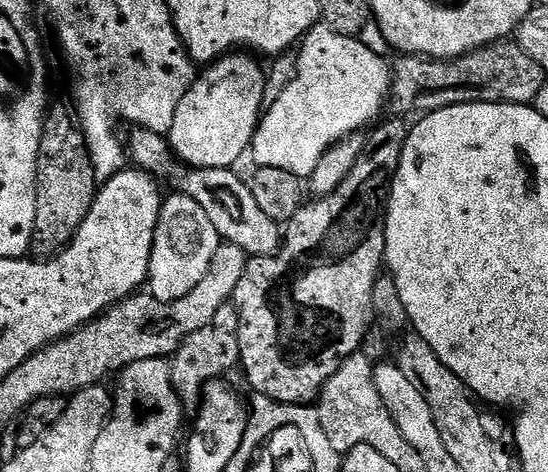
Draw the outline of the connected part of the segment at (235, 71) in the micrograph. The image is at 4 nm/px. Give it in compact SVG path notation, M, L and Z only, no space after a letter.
M230 53L222 55L214 63L208 64L205 71L196 76L193 84L183 93L179 109L175 109L175 121L167 133L169 143L182 164L194 167L227 167L232 168L247 155L259 127L265 102L266 68L260 67L249 53Z

